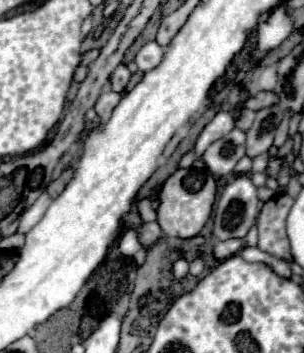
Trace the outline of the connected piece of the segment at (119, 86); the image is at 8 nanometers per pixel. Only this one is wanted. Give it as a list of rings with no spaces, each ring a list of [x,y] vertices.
[[[119,64],[119,66],[115,68],[115,72],[111,74],[111,90],[123,92],[123,88],[125,88],[127,82],[129,82],[129,78],[131,78],[129,68],[127,68],[125,64]]]

